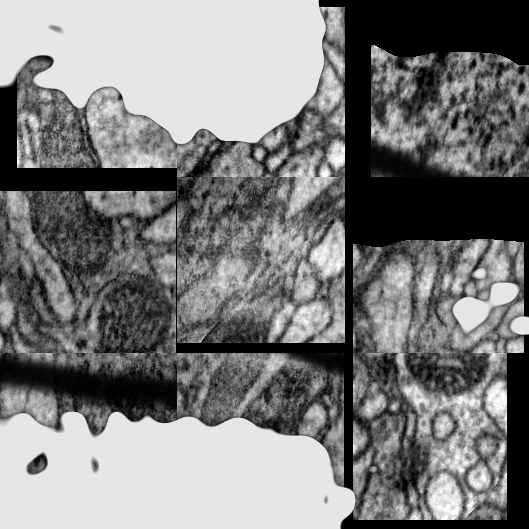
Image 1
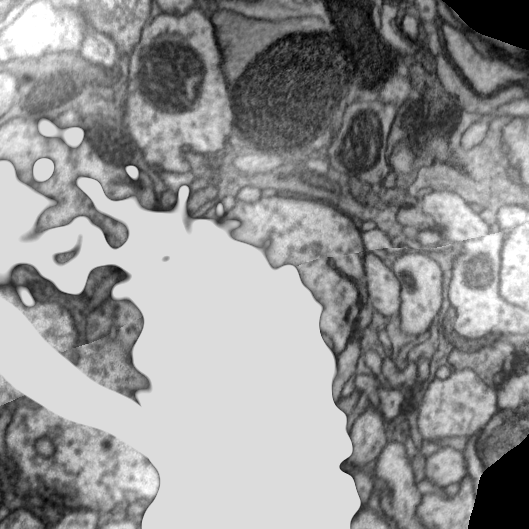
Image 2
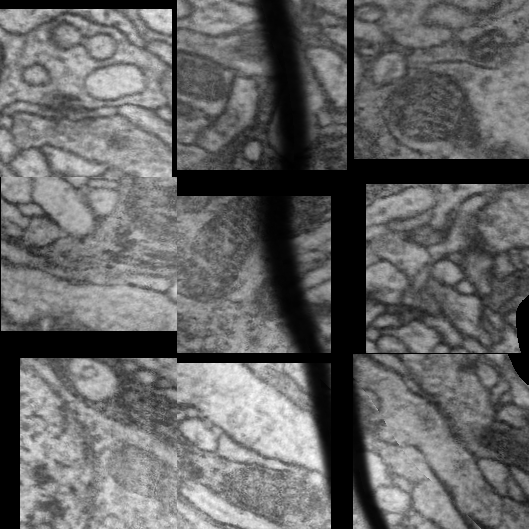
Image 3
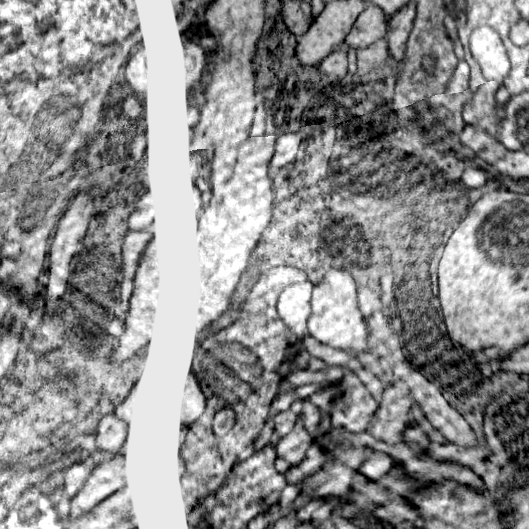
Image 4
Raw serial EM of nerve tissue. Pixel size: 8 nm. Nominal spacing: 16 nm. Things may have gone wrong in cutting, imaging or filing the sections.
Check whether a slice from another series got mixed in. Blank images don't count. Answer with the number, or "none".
2

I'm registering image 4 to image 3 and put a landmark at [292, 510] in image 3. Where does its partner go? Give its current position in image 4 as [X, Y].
[78, 315]

